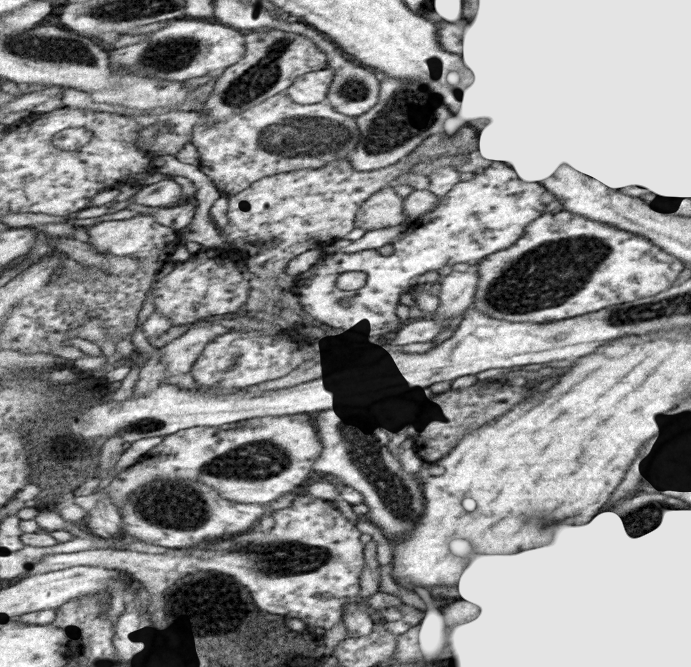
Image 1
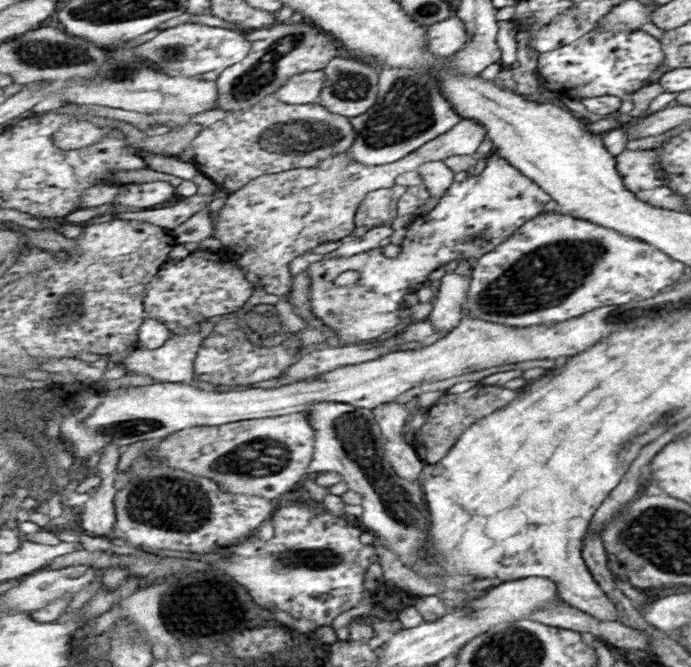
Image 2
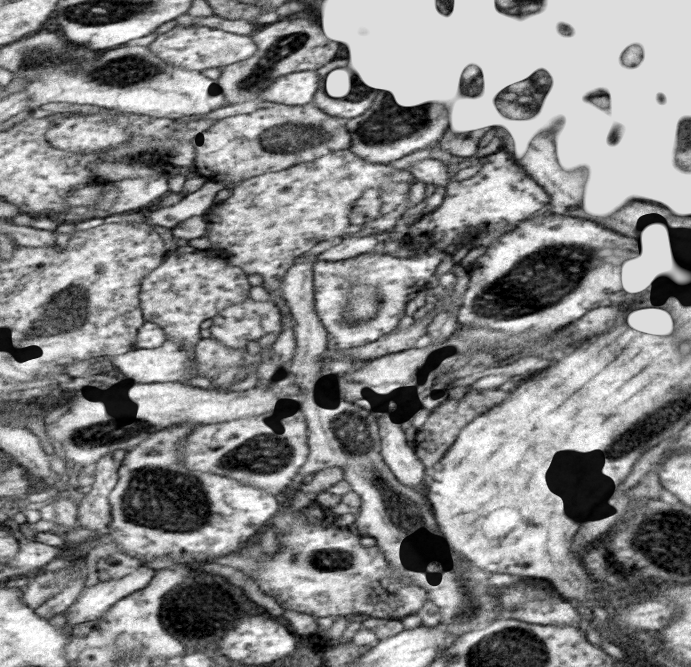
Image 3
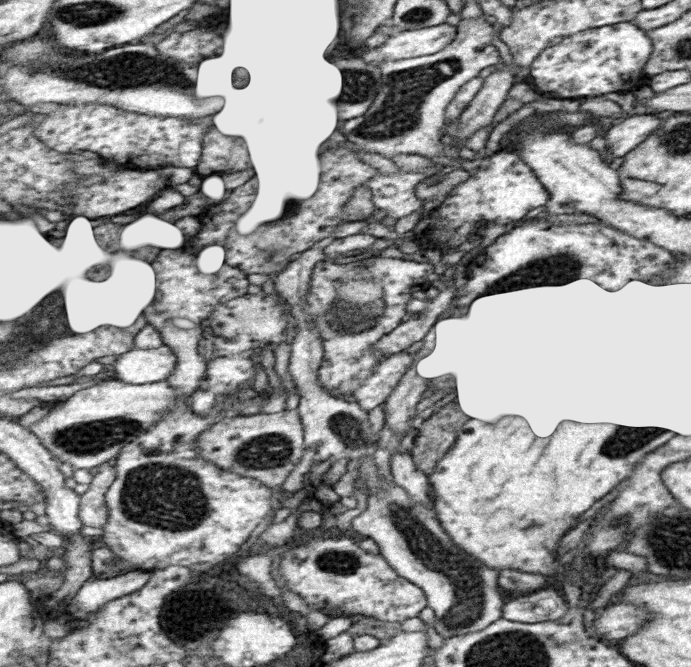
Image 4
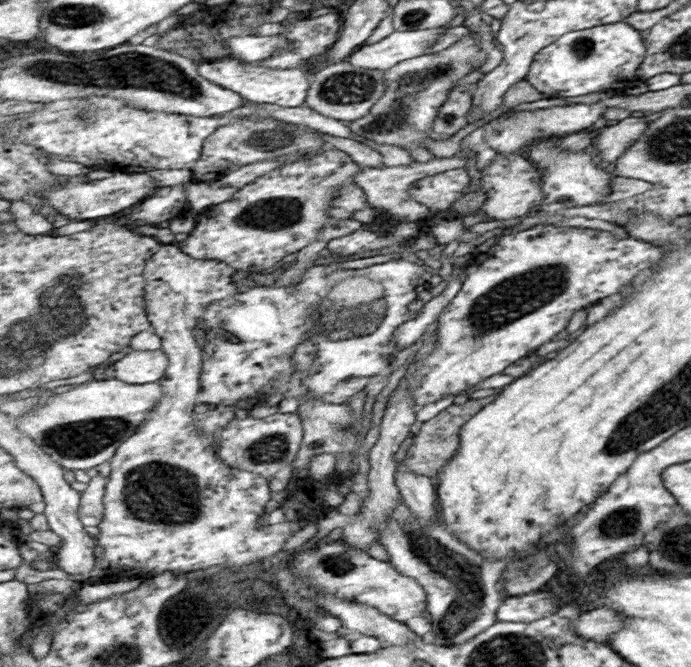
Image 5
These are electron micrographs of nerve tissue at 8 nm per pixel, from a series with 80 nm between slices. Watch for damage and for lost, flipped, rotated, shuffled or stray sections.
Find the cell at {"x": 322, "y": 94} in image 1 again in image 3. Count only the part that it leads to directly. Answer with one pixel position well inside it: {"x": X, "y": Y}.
{"x": 300, "y": 89}

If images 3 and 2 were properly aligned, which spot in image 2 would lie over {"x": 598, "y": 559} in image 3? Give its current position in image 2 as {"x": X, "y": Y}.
{"x": 598, "y": 559}

